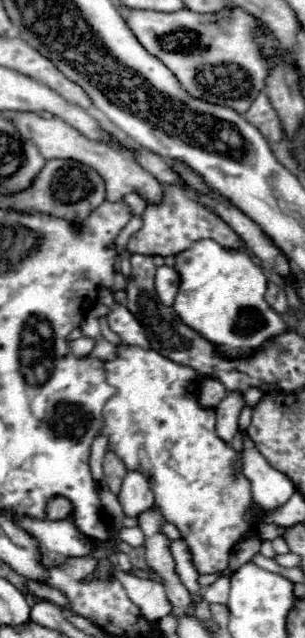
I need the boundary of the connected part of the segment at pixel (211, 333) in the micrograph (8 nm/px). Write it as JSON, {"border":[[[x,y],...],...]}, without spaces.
{"border":[[[201,239],[175,257],[175,271],[181,277],[181,287],[173,303],[177,317],[213,343],[221,357],[247,359],[259,351],[267,339],[287,331],[281,315],[263,299],[267,279],[261,267],[249,261],[241,249],[229,251],[211,239]]]}

